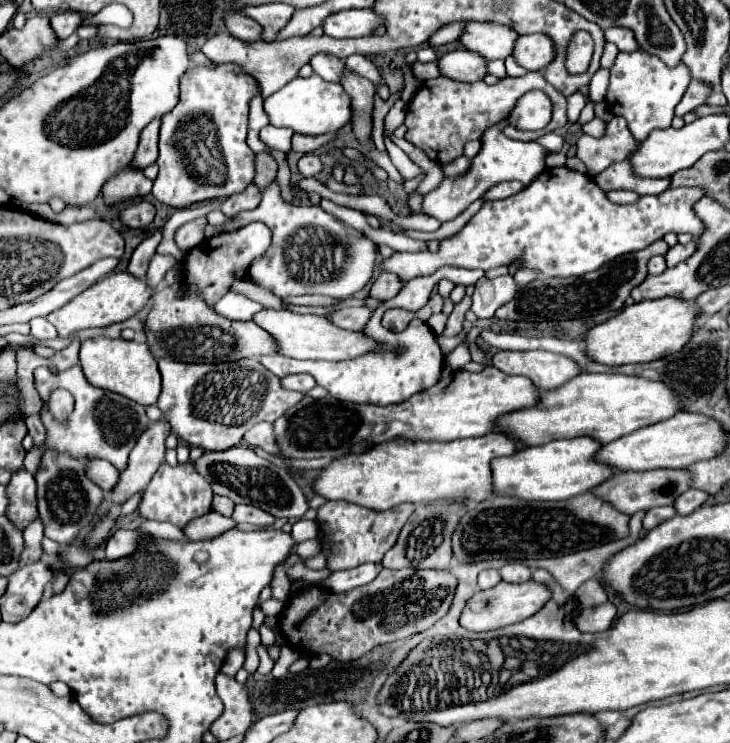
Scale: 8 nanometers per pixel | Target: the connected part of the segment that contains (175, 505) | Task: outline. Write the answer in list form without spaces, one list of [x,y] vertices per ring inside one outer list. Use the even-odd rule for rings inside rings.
[[[166,463],[160,465],[160,469],[154,473],[150,485],[144,489],[142,501],[138,505],[138,511],[144,519],[154,519],[154,521],[170,521],[178,527],[184,527],[190,519],[200,517],[210,511],[212,505],[212,489],[210,483],[200,477],[190,463],[170,467]]]

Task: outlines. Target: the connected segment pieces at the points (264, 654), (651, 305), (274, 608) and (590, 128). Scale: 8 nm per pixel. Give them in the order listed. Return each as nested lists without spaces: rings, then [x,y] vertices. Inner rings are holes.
[[[262,644],[258,646],[257,652],[260,658],[260,664],[257,671],[262,675],[269,674],[274,666],[274,661],[270,659],[266,648]]]
[[[662,297],[656,301],[640,301],[630,307],[624,307],[618,315],[608,321],[586,331],[586,351],[588,359],[604,365],[628,365],[628,363],[644,363],[666,357],[670,353],[680,351],[690,339],[690,331],[698,311],[692,303],[674,297]]]
[[[271,598],[263,602],[260,607],[266,616],[278,616],[284,609],[286,602],[278,601],[274,598]]]
[[[592,119],[592,121],[588,121],[588,123],[582,125],[582,131],[586,135],[592,135],[592,137],[602,137],[604,129],[606,129],[606,123],[600,121],[600,119]]]

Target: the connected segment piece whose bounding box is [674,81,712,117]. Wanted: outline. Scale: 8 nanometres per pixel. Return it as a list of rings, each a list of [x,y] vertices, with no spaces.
[[[690,81],[690,85],[688,85],[688,89],[686,89],[686,93],[684,93],[684,97],[682,97],[682,101],[676,105],[676,117],[684,117],[686,113],[690,113],[690,111],[694,111],[698,105],[702,105],[704,101],[706,101],[706,97],[710,95],[710,87],[708,85],[704,85],[704,83],[700,83],[700,81]]]

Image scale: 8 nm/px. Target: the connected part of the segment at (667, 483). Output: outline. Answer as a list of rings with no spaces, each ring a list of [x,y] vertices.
[[[654,469],[654,471],[640,471],[640,473],[616,473],[612,479],[606,479],[592,493],[606,503],[612,503],[618,511],[632,515],[636,511],[648,511],[658,505],[672,505],[674,499],[688,489],[688,473],[684,469]]]

